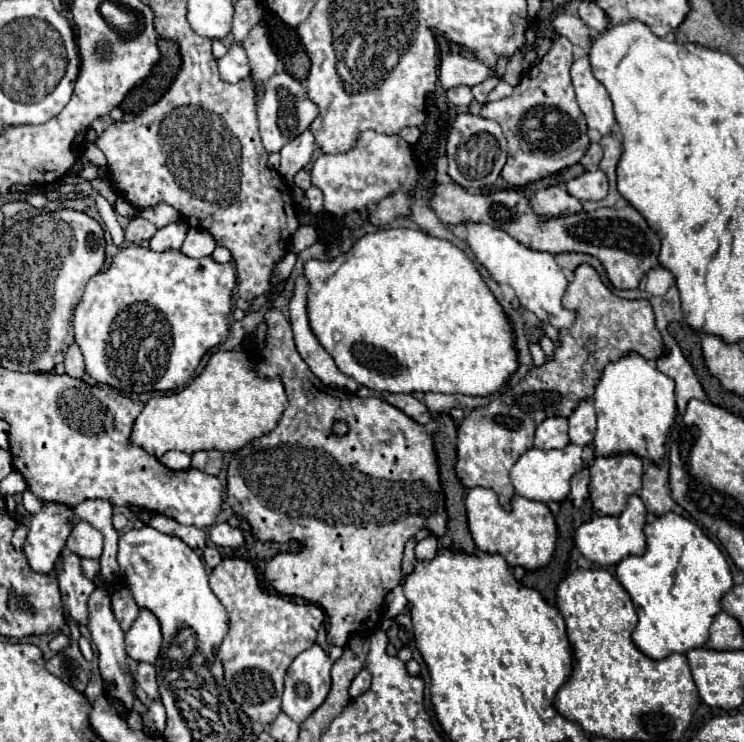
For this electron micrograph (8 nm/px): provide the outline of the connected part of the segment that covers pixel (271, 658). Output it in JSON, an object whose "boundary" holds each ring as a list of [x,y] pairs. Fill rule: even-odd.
{"boundary":[[[224,558],[210,572],[210,588],[230,614],[230,630],[218,648],[218,658],[224,664],[226,682],[228,682],[228,688],[232,690],[232,698],[240,702],[242,710],[252,718],[252,722],[260,720],[264,724],[270,724],[276,718],[276,714],[280,714],[280,698],[284,690],[286,670],[296,658],[296,654],[300,654],[302,650],[306,650],[308,646],[316,642],[316,630],[324,622],[324,612],[314,604],[298,604],[278,594],[266,594],[258,586],[254,564],[244,558]]]}

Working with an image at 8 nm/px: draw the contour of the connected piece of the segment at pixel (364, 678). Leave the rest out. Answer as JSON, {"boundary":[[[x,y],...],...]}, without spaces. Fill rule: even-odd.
{"boundary":[[[364,668],[364,670],[360,670],[360,672],[356,674],[356,678],[352,680],[352,684],[350,684],[350,696],[352,696],[352,698],[356,698],[356,696],[364,694],[364,692],[370,688],[370,680],[372,680],[370,672],[368,672],[366,668]]]}

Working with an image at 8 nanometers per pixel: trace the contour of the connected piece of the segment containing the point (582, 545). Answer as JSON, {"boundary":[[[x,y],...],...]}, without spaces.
{"boundary":[[[632,496],[620,516],[594,516],[576,530],[576,546],[582,556],[600,566],[616,566],[626,556],[642,556],[646,550],[646,508],[638,496]]]}

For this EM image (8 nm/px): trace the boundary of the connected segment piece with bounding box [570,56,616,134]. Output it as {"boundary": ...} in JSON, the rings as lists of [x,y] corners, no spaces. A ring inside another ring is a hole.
{"boundary":[[[588,56],[574,58],[570,76],[572,76],[572,86],[576,90],[578,106],[588,120],[588,128],[598,130],[600,134],[610,134],[616,122],[612,112],[612,102],[606,88],[594,78]]]}

